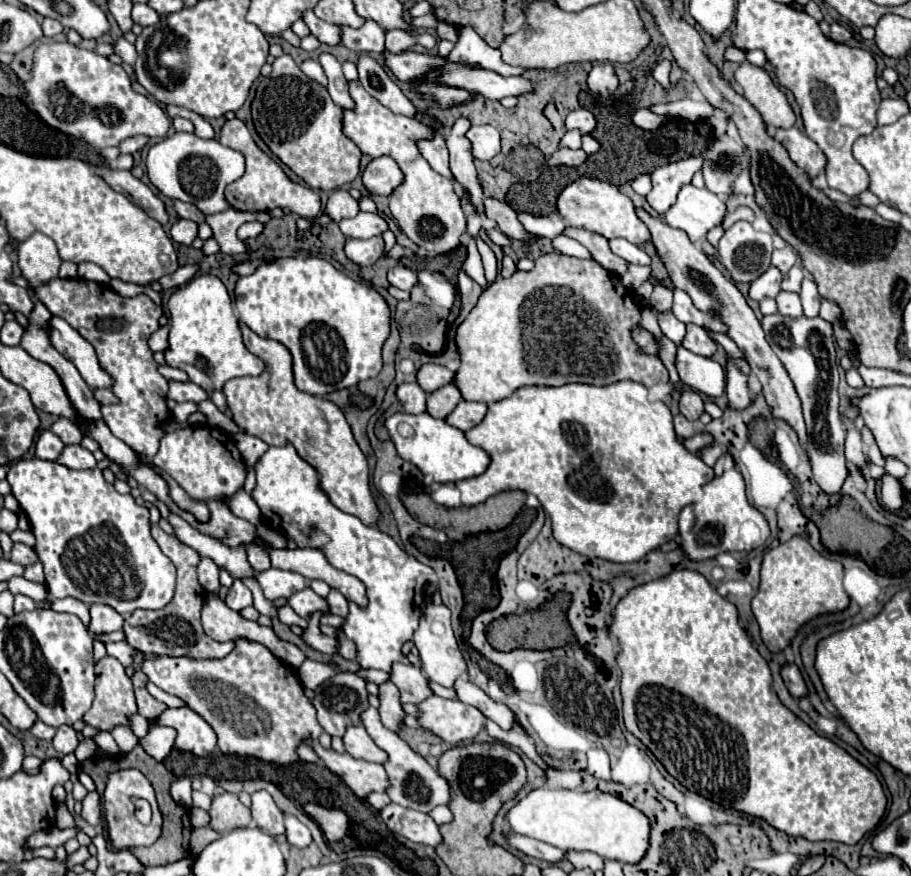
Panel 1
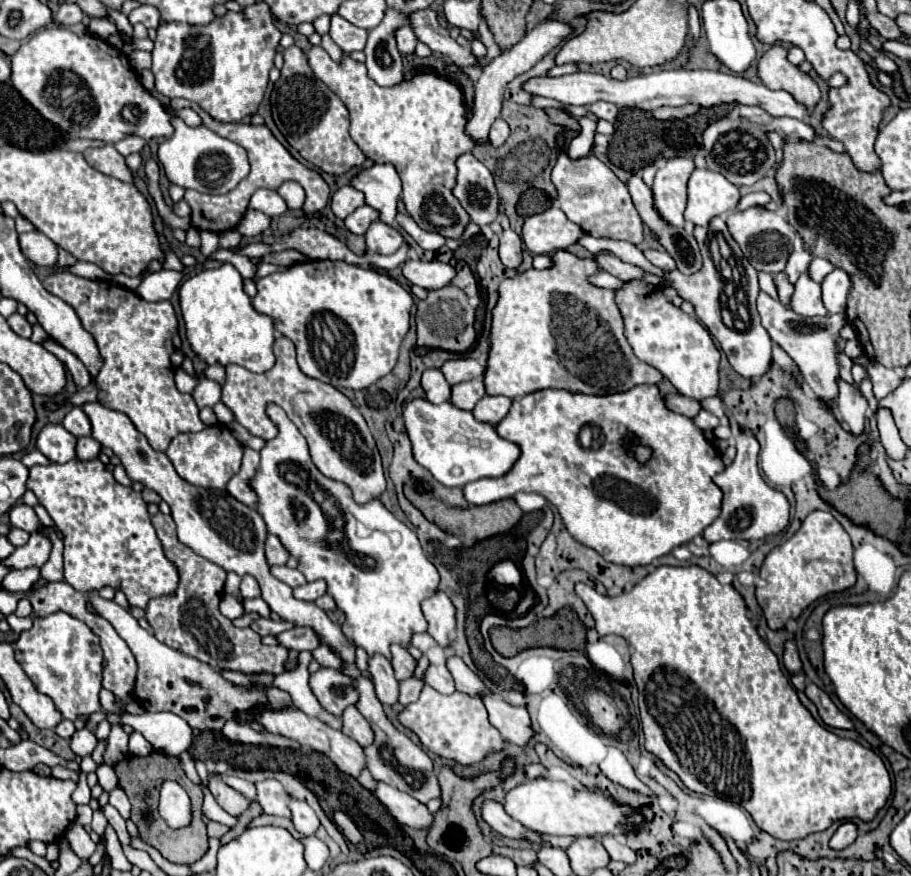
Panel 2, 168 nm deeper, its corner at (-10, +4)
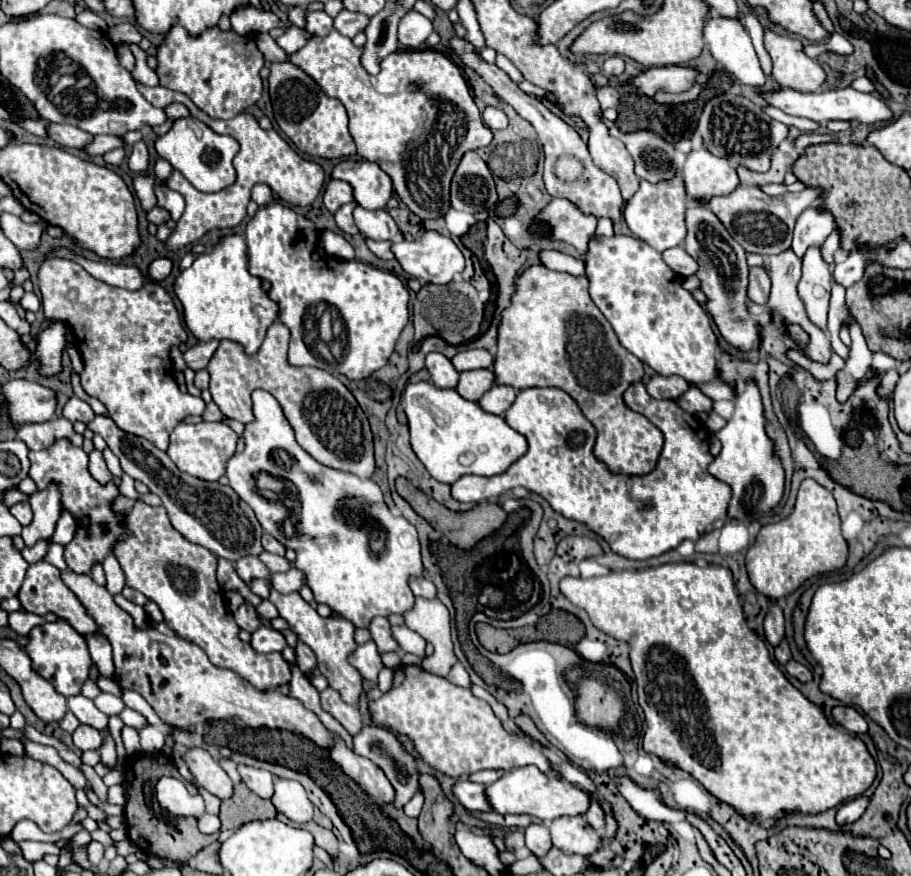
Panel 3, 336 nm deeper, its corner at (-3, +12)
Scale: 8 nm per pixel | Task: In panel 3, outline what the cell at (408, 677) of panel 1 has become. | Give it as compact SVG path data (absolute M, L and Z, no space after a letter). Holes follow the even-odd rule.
M378 616L378 618L372 618L372 624L370 624L370 634L372 634L372 640L376 642L378 646L378 652L384 654L384 652L390 652L390 650L400 650L398 642L392 638L390 634L390 624L384 616Z

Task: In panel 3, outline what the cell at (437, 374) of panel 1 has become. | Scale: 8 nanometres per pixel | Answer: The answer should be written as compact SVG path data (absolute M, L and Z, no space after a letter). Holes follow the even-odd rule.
M474 348L474 350L464 350L464 352L458 352L454 358L452 358L454 366L458 372L464 372L464 370L478 370L478 368L492 368L494 364L494 356L484 350L484 348Z

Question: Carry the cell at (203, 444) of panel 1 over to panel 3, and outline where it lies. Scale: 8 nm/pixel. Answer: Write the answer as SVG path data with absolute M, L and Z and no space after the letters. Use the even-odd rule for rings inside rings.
M200 422L200 424L178 424L170 434L168 456L172 462L186 474L196 476L200 480L214 482L224 474L226 460L236 452L240 436L226 424L220 422Z

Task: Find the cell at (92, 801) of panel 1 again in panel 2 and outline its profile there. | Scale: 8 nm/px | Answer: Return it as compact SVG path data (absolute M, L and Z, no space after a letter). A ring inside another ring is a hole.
M101 764L97 770L95 770L97 778L99 778L99 784L105 792L113 792L117 788L117 776L115 776L115 770L109 766L109 764Z

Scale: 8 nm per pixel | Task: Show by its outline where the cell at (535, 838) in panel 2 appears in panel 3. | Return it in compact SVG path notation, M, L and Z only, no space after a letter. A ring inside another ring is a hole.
M460 778L454 786L452 786L452 794L454 798L468 810L492 810L486 796L484 796L486 786L484 784L474 784L466 778Z

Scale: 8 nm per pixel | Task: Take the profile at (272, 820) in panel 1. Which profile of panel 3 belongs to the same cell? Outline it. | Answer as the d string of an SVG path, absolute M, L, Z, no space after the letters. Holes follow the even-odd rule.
M238 764L238 774L242 778L242 782L260 798L270 798L272 796L272 782L274 776L268 770L260 770L260 768L252 768L246 764Z

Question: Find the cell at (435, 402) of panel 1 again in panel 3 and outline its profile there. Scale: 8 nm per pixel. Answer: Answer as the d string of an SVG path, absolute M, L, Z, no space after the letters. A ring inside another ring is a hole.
M470 370L470 372L462 372L460 374L460 382L456 386L456 392L466 398L466 400L474 400L478 402L480 396L490 390L494 386L494 372L492 370Z

